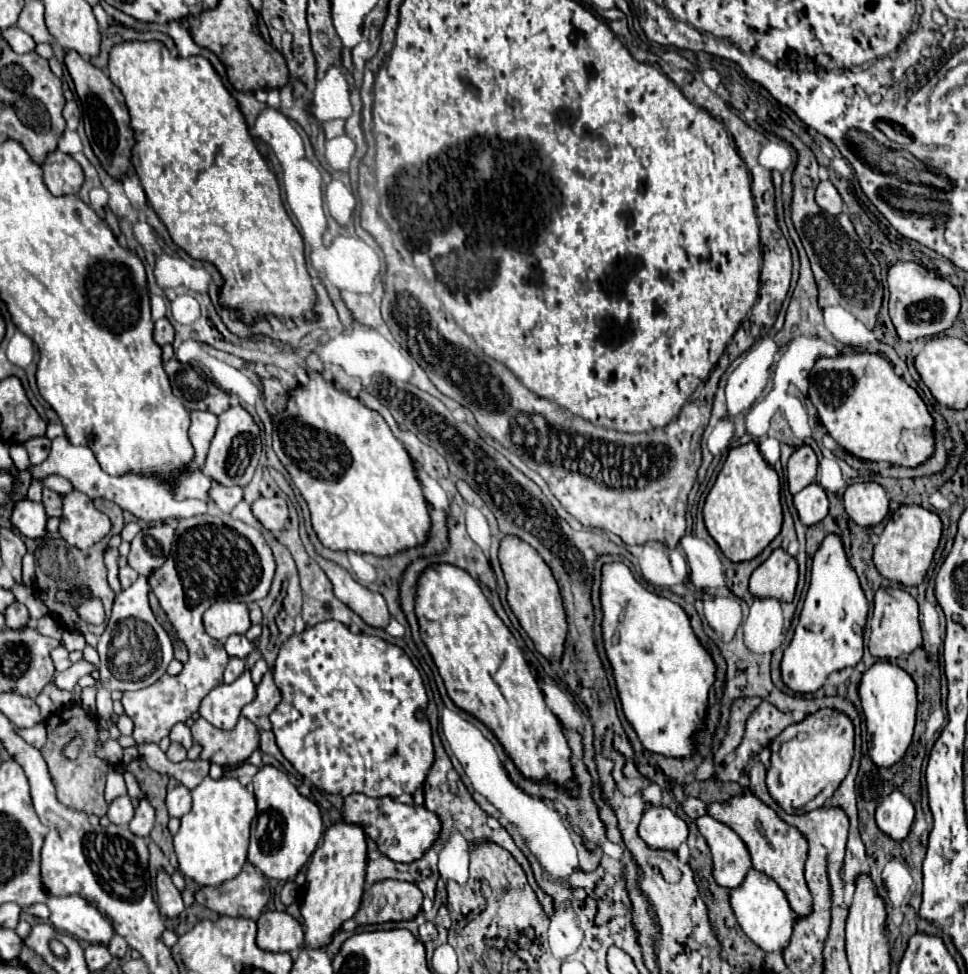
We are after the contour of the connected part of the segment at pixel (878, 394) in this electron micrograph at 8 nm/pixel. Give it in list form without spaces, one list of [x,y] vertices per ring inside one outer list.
[[[840,353],[836,357],[822,357],[814,363],[808,377],[808,385],[810,385],[808,399],[818,411],[820,425],[850,455],[864,461],[878,461],[878,463],[884,461],[890,465],[904,465],[904,467],[916,467],[932,455],[934,419],[930,417],[920,395],[912,387],[908,387],[902,377],[894,373],[886,357],[876,353]]]

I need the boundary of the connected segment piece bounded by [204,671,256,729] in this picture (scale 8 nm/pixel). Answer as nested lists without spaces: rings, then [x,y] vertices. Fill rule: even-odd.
[[[244,671],[234,683],[218,685],[206,695],[208,723],[218,729],[232,729],[240,717],[244,705],[256,697],[256,687],[250,679],[250,671]]]

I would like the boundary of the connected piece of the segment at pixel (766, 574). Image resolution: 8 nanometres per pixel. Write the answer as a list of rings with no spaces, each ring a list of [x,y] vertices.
[[[776,549],[750,577],[754,597],[772,597],[784,603],[794,599],[798,583],[798,563],[784,549]]]

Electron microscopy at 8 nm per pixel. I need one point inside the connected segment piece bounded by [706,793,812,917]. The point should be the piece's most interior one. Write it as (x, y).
(777, 849)

